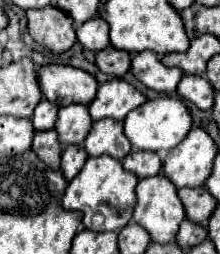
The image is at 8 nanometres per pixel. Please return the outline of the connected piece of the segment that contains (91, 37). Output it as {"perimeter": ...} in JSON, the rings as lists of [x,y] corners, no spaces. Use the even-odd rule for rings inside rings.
{"perimeter":[[[95,17],[77,27],[77,39],[85,49],[101,51],[109,45],[109,25],[105,23],[105,19]]]}

